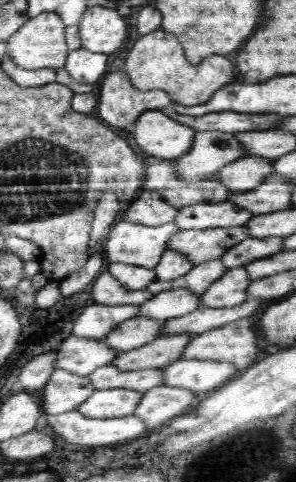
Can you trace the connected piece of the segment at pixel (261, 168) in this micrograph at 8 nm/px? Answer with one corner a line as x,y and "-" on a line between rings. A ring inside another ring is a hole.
246,155
215,174
232,193
245,193
265,182
274,172
276,158

